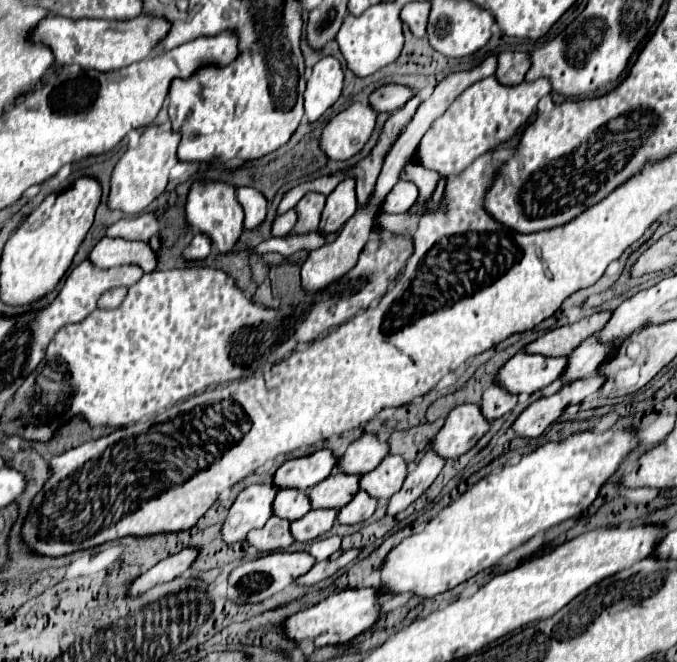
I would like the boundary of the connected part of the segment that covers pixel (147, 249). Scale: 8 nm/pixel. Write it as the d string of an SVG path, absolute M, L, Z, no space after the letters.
M102 237L90 253L90 263L100 269L112 269L118 265L142 265L144 273L152 273L158 269L158 255L150 245L132 243L124 239Z

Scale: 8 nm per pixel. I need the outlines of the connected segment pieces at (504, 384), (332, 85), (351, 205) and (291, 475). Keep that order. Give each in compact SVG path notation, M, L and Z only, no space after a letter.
M520 351L500 367L496 373L496 383L508 393L530 395L556 381L564 371L564 365L566 357L550 359L544 355L530 355Z
M322 57L308 79L308 87L304 93L304 111L308 121L316 121L342 93L342 65L336 57Z
M348 177L326 197L326 205L320 221L320 233L330 235L338 231L354 215L356 209L358 209L356 183L354 179Z
M320 449L312 455L286 461L272 477L276 489L310 489L326 479L336 465L336 457L328 449Z

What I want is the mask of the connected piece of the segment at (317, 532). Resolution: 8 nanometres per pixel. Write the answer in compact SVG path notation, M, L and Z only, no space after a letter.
M334 509L310 511L302 519L296 519L296 521L290 523L292 537L296 541L312 541L312 539L324 535L332 527L334 519L336 519L336 511Z

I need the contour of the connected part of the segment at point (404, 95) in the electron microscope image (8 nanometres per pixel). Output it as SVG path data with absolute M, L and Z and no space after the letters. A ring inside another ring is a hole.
M382 85L378 87L370 97L368 103L374 111L388 111L392 113L392 109L398 109L400 105L404 105L404 101L408 101L408 97L412 97L410 89L404 85Z

